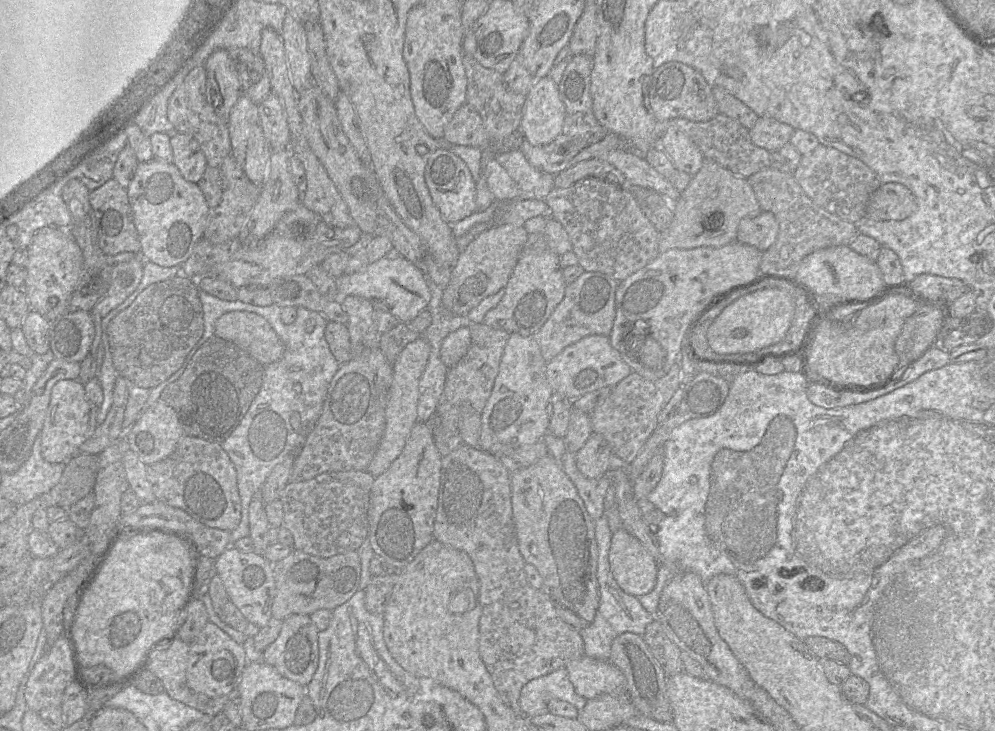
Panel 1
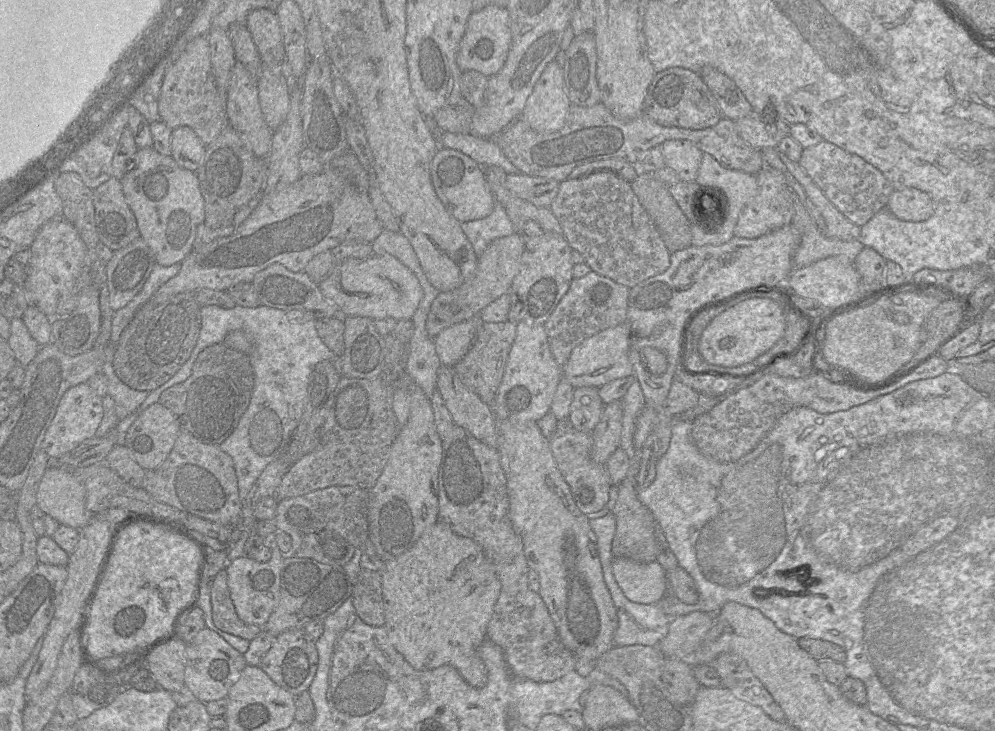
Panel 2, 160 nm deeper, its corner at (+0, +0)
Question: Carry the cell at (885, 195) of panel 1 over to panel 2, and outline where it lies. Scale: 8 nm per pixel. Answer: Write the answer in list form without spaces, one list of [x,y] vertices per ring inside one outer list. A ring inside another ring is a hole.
[[[916,188],[894,190],[885,208],[902,221],[921,222],[934,213],[934,203],[929,194]]]

